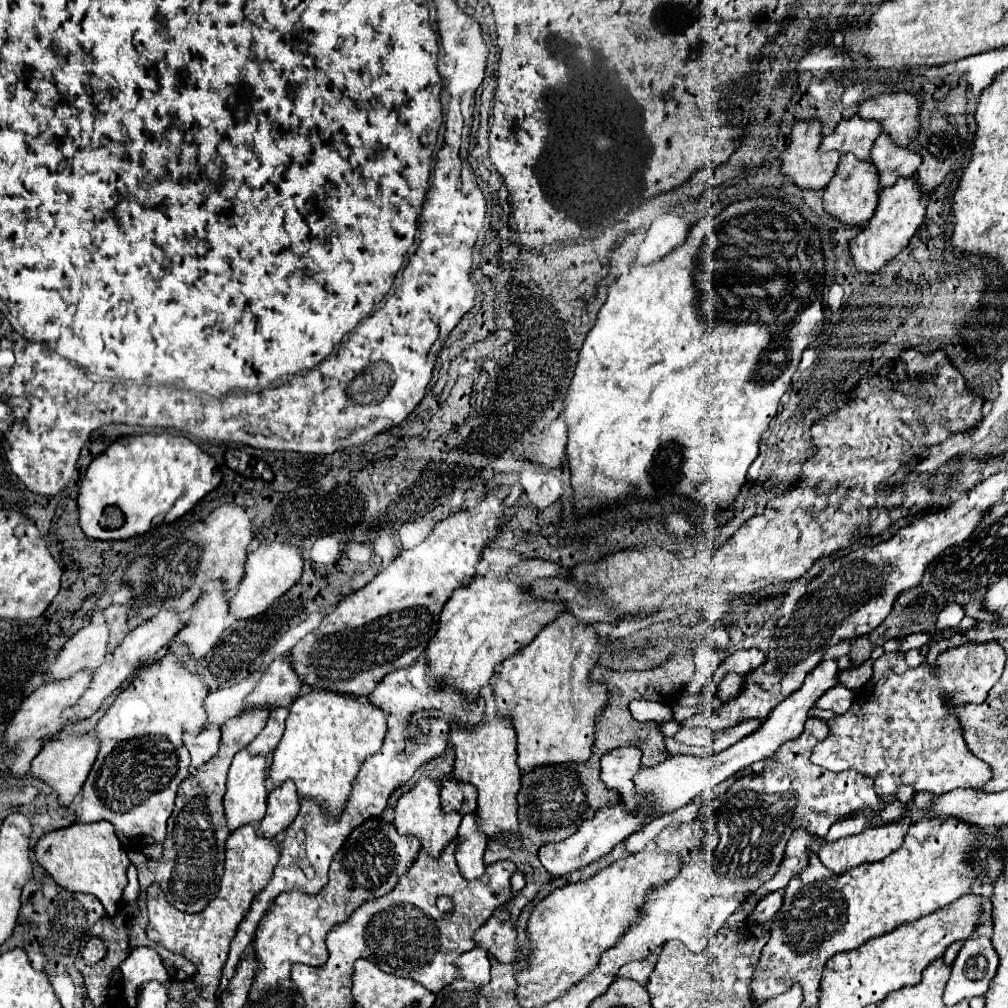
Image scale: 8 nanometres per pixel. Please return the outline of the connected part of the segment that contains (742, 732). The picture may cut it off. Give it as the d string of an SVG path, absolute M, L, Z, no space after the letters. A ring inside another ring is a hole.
M743 720L743 724L735 724L735 726L731 726L731 728L721 730L721 732L715 736L715 744L711 746L711 750L713 750L713 752L721 752L721 750L733 746L733 744L739 742L743 736L749 736L751 732L759 730L759 724L761 724L761 722L763 722L763 720Z

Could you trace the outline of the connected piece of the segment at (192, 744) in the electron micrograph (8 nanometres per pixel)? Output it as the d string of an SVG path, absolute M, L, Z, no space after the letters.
M213 724L213 726L205 726L203 732L199 734L185 734L183 742L191 754L191 762L193 766L201 766L207 760L211 760L217 754L219 748L219 740L221 740L221 726Z

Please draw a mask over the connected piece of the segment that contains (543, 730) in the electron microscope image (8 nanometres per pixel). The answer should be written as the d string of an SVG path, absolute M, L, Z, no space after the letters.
M565 612L559 614L553 624L545 626L527 648L501 664L499 680L495 682L495 706L497 714L511 718L511 726L517 732L521 772L533 772L535 768L549 764L589 760L591 744L595 742L595 716L601 712L609 696L603 684L595 684L589 680L589 672L603 654L605 646L599 644L599 636L595 636L593 628L577 624L577 620Z

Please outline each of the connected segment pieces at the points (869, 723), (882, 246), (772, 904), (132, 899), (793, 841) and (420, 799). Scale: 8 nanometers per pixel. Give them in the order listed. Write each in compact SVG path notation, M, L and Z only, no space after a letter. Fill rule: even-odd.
M997 642L963 644L959 648L947 650L939 656L935 670L931 670L927 664L921 664L919 668L909 668L899 652L883 654L873 662L871 680L855 692L851 708L845 714L827 720L829 736L813 748L811 762L831 772L855 768L857 772L871 776L875 782L875 792L887 800L893 798L901 786L907 784L913 786L916 792L929 791L937 796L956 788L983 790L983 784L991 780L991 768L969 752L963 740L961 724L957 716L949 712L945 700L949 700L951 706L981 704L1003 674L1003 666L1005 652Z
M899 180L891 188L883 188L879 192L879 204L875 208L873 218L863 226L863 230L849 242L849 252L853 266L865 274L877 274L885 264L889 264L903 248L907 248L911 236L919 230L925 218L929 194L921 194L917 188L917 180Z
M773 892L773 894L763 896L763 898L759 900L759 904L755 906L751 918L753 918L757 924L765 924L765 922L769 922L769 920L773 918L773 914L779 910L781 902L783 902L783 896L781 896L779 892Z
M131 864L127 869L128 884L125 887L122 899L128 903L136 903L140 892L136 866Z
M797 828L787 840L787 850L783 862L779 864L775 880L789 880L797 876L807 866L807 856L813 850L813 846L815 846L815 836L803 828Z
M419 780L415 788L405 792L395 810L393 810L393 824L399 834L403 836L415 836L421 840L421 850L425 850L431 856L439 856L441 848L451 844L451 840L457 838L457 828L461 822L461 816L457 812L441 812L441 802L439 802L439 786L433 780Z

